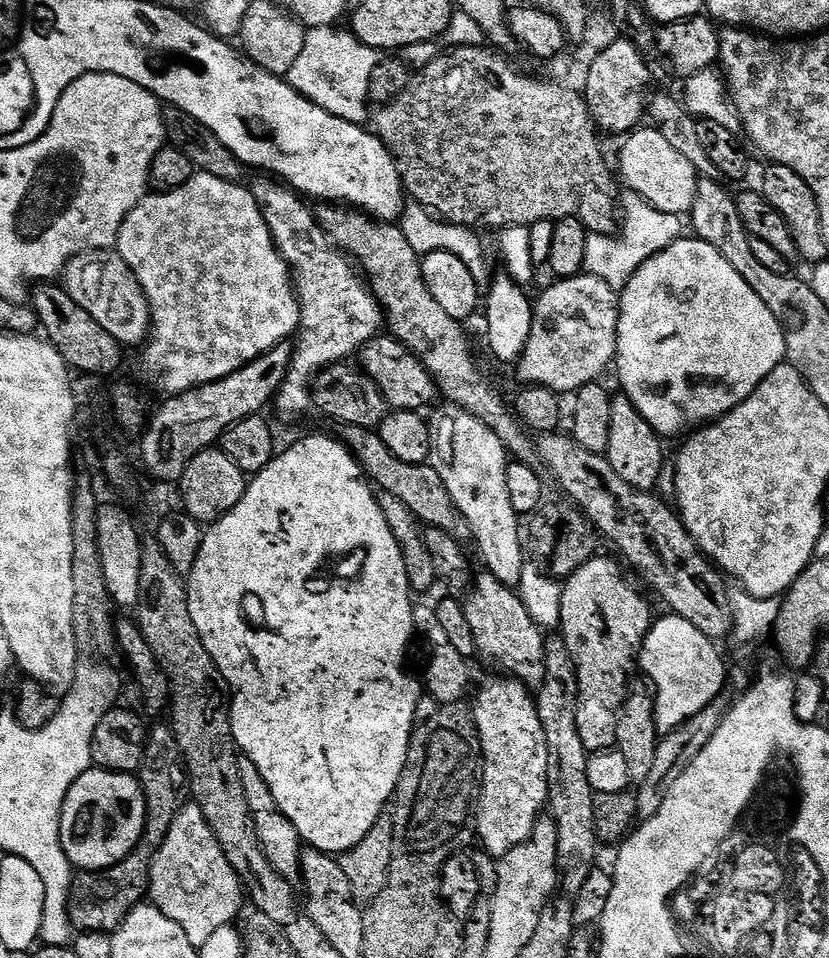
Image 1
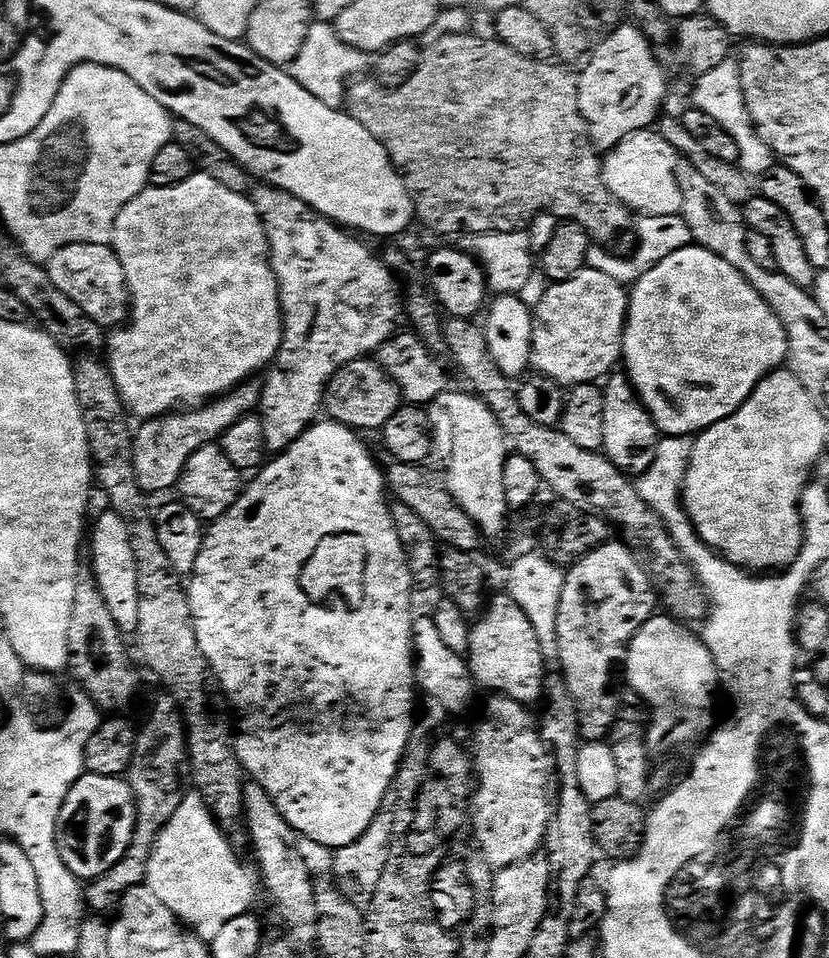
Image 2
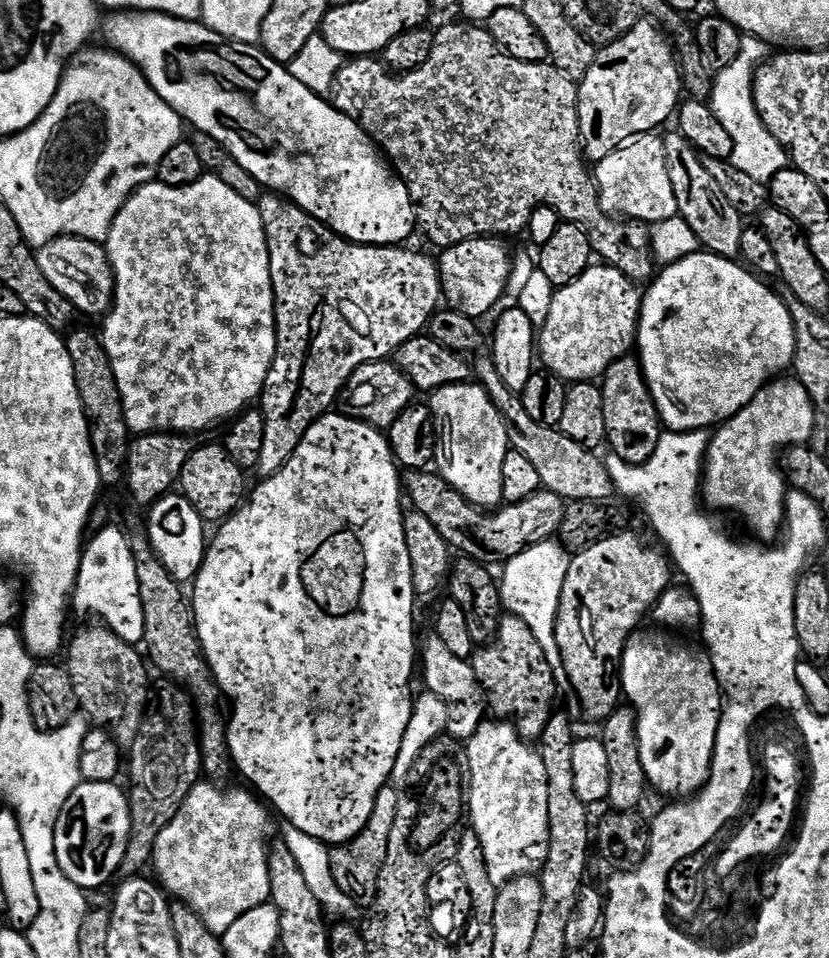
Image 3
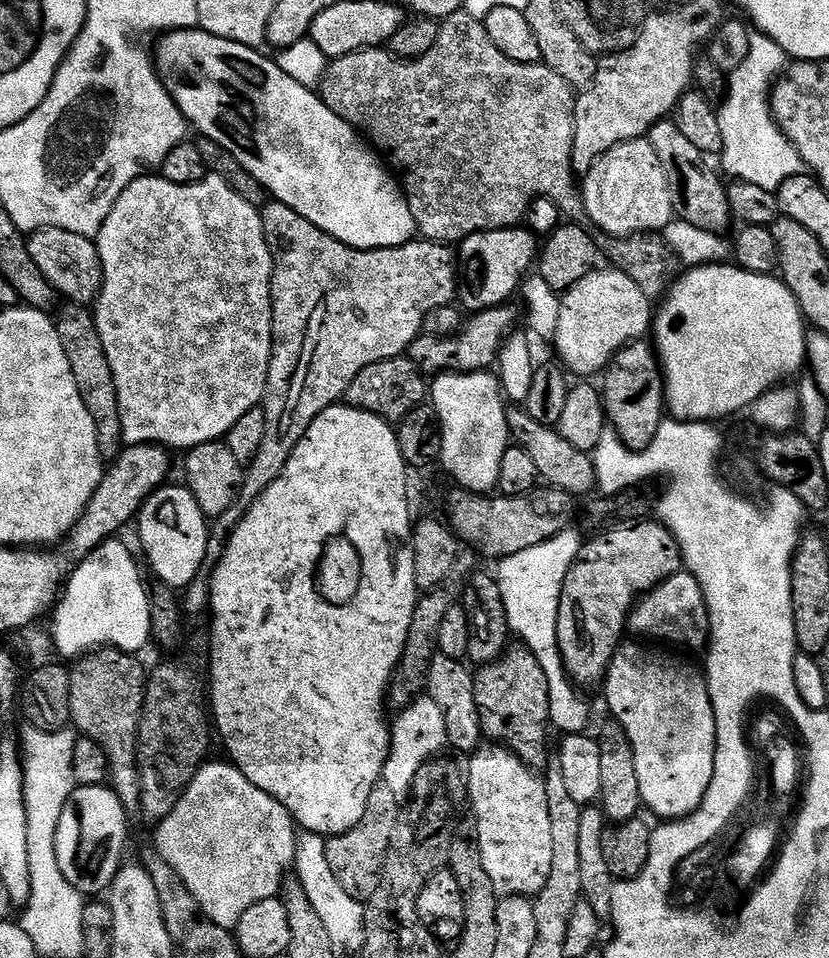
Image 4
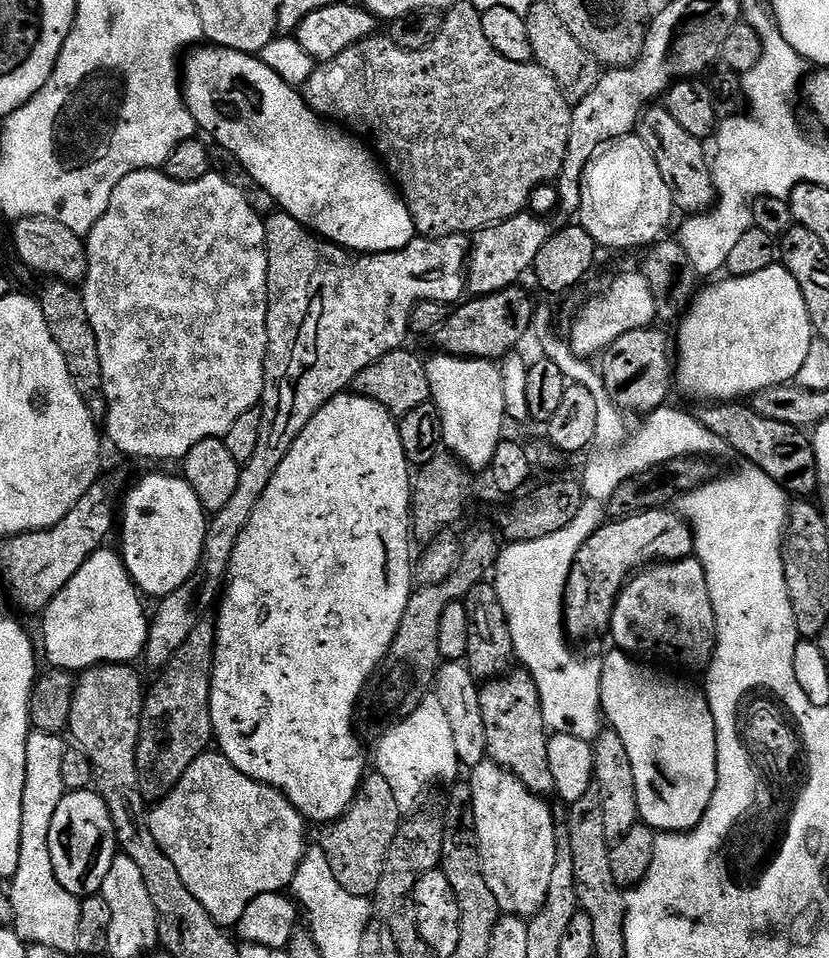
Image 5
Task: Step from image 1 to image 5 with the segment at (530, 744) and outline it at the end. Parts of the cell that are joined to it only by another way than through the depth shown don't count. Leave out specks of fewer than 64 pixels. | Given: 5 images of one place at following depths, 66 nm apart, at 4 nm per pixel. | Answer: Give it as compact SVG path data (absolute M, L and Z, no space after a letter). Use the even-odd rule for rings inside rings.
M485 759L477 768L471 769L472 809L474 810L474 826L476 827L476 845L480 847L480 865L486 878L486 886L490 886L490 894L498 902L501 913L531 918L546 902L546 894L550 890L550 878L556 861L556 820L548 809L548 800L531 792L514 774L498 767L490 759Z

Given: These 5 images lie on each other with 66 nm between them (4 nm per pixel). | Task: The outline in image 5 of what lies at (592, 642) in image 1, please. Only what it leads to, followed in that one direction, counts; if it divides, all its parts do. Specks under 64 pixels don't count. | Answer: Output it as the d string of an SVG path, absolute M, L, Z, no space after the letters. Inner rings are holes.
M667 507L646 510L630 518L605 522L578 550L566 582L563 628L569 641L607 633L620 589L637 570L657 562L687 560L693 555L692 529L679 511Z

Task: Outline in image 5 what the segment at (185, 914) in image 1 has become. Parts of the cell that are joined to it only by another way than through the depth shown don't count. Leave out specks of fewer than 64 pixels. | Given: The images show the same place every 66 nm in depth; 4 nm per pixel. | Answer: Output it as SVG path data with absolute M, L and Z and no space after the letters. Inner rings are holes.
M209 750L197 758L190 770L182 774L171 794L153 808L156 809L148 812L148 825L150 834L154 834L154 842L158 842L166 858L174 862L182 882L186 882L186 890L202 902L206 914L225 930L231 929L242 918L246 906L250 906L254 898L284 892L296 877L306 851L306 821L299 810L278 790L242 774L216 750Z

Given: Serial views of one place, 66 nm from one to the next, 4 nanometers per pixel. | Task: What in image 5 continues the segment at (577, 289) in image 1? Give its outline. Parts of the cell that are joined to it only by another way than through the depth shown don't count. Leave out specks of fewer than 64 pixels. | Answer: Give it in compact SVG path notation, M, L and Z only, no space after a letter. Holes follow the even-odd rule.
M643 271L624 272L609 282L608 289L601 296L596 296L581 306L580 313L572 320L572 329L566 335L566 343L572 347L575 356L599 357L604 349L618 342L622 334L628 334L630 330L653 327L656 319L654 294Z

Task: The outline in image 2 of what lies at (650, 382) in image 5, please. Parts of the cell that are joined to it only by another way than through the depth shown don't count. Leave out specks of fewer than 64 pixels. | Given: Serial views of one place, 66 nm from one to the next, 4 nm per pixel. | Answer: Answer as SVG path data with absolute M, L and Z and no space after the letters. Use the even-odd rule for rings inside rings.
M612 374L603 381L604 397L604 443L602 455L618 470L635 478L641 476L650 466L654 466L654 458L658 454L658 446L662 439L662 433L654 422L654 418L646 410L646 406L640 400L636 388L627 375Z

